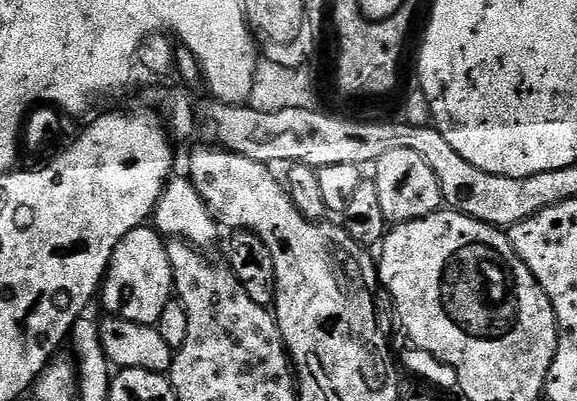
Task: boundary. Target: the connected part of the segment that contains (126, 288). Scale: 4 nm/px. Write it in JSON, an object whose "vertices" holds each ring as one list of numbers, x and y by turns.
{"vertices":[[148,225,127,232,127,236,123,236,120,244,113,249,109,269,105,271,105,277,99,287,100,309,106,315,116,316,128,322,156,326,159,316,163,316,163,308,167,308,167,304,174,294,173,273,171,272,171,260,166,239]]}

